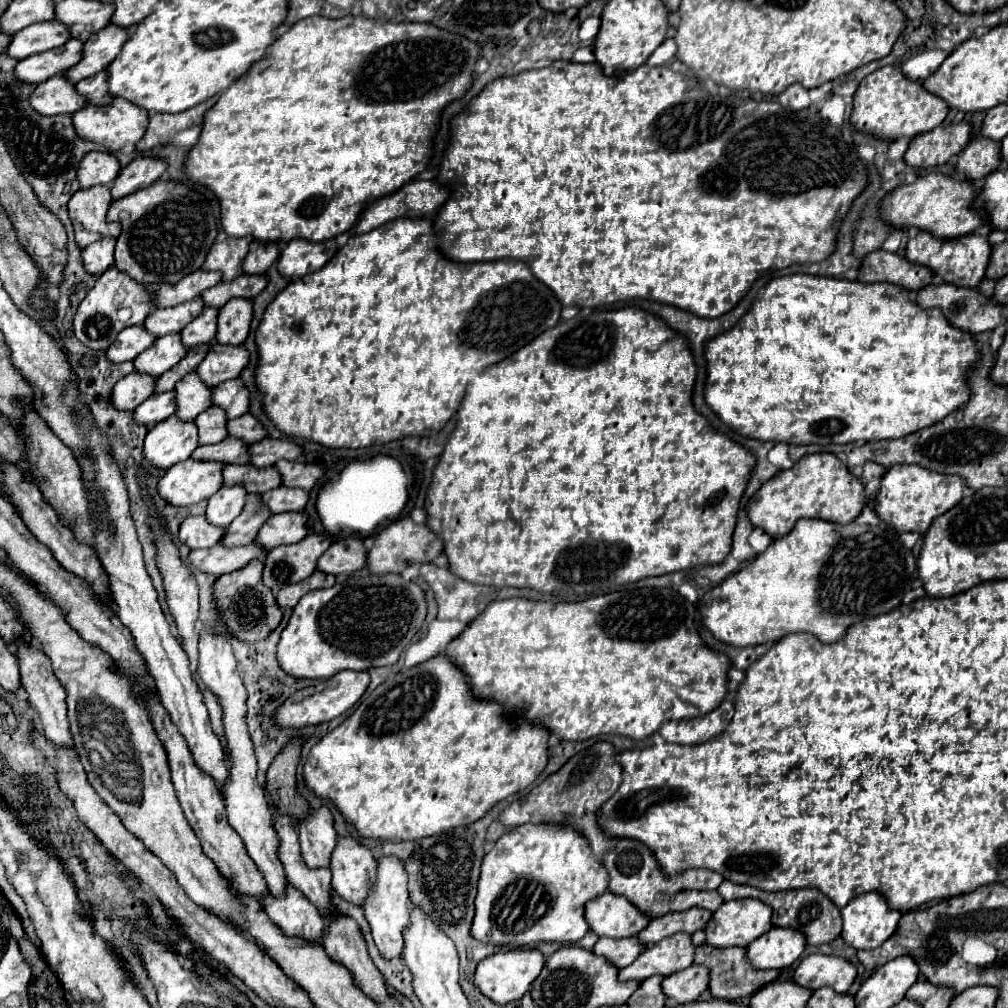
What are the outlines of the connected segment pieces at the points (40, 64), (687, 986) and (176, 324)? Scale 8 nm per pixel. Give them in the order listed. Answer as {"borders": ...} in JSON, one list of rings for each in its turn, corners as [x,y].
{"borders":[[[[70,40],[60,48],[54,48],[36,56],[28,56],[16,64],[14,76],[18,80],[24,80],[26,84],[38,84],[56,74],[62,74],[64,68],[70,68],[72,64],[76,64],[76,60],[80,60],[80,50],[82,50],[82,42]]],[[[694,964],[662,980],[662,992],[674,1004],[694,1002],[706,988],[708,988],[708,970],[704,966]]],[[[194,298],[190,302],[184,302],[180,306],[174,308],[166,308],[166,310],[152,310],[148,314],[148,318],[144,320],[144,328],[154,334],[154,336],[166,336],[166,334],[174,334],[180,332],[188,322],[192,322],[200,312],[202,312],[204,304],[202,298]]]]}

